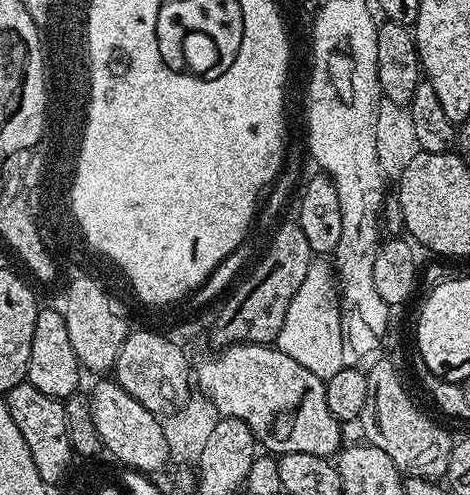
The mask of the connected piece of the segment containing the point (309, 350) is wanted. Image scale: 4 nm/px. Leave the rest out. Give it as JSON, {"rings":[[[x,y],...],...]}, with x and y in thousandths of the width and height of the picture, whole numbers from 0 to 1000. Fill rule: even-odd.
{"rings":[[[674,568],[645,572],[649,592],[628,588],[619,620],[611,620],[611,644],[585,691],[587,703],[600,705],[628,733],[645,733],[653,749],[672,762],[698,766],[713,749],[734,743],[730,733],[730,693],[717,689],[726,675],[726,612],[713,602],[713,568]]]}

